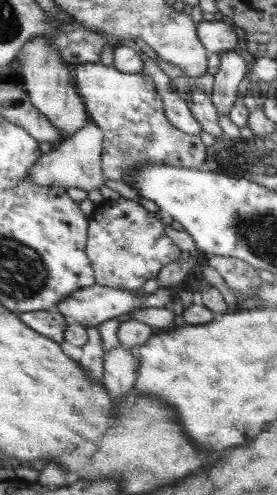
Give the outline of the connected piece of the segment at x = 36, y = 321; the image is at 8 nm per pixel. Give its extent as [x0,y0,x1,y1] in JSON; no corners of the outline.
[21,307,68,342]

